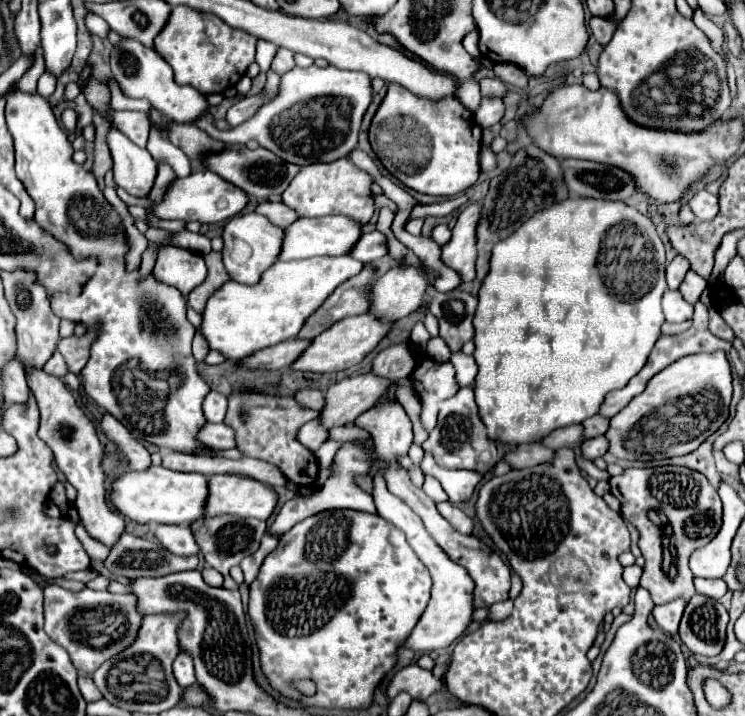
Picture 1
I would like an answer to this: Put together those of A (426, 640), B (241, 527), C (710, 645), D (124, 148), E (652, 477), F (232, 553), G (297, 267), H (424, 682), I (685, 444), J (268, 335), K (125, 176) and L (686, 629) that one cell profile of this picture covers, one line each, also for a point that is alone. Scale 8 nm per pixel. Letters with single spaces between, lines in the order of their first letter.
A
B F
C L
D K
E
G J
H
I

